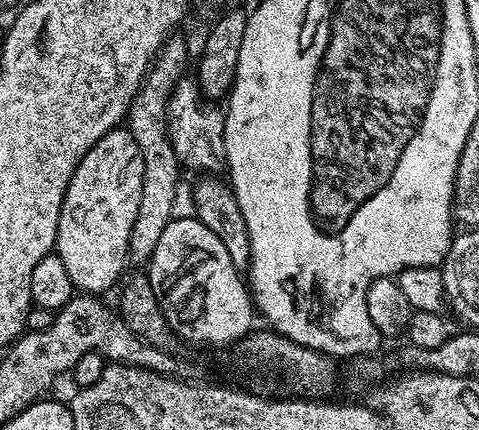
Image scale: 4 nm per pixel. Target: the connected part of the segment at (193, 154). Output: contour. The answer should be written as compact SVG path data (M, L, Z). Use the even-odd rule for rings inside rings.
M185 77L176 83L171 101L168 103L168 136L171 137L175 155L179 157L181 164L187 170L190 168L200 171L196 173L218 173L225 168L224 114L221 108L216 109L215 107L217 107L215 104L204 98L200 91L200 84L196 82L195 78Z

